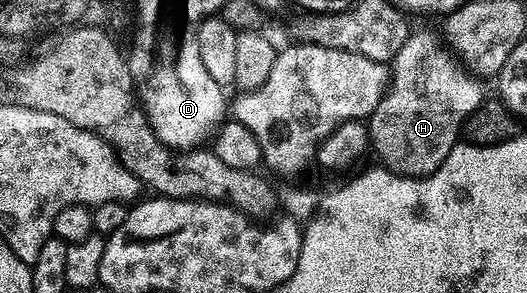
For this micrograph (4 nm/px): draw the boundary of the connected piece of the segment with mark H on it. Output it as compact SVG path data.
M409 32L406 43L402 43L402 51L398 51L398 55L390 62L390 88L385 93L384 98L380 101L378 107L372 112L372 116L367 118L368 135L370 138L370 149L373 154L380 156L379 164L383 168L388 169L392 173L399 173L402 177L428 177L434 171L438 171L438 167L442 167L442 163L446 159L446 155L450 155L450 151L461 140L461 126L464 121L480 106L485 104L484 89L479 80L473 77L468 71L461 67L460 63L452 56L451 52L445 47L439 36L436 37L432 33L416 33Z

